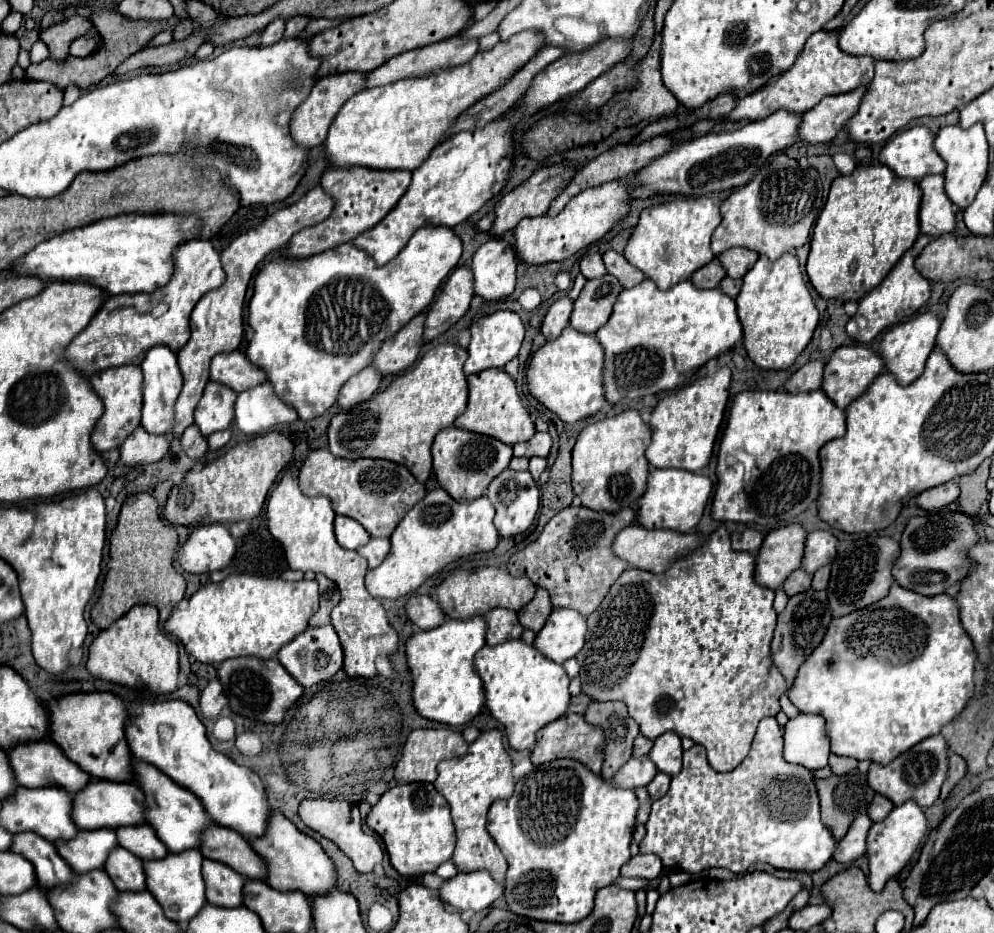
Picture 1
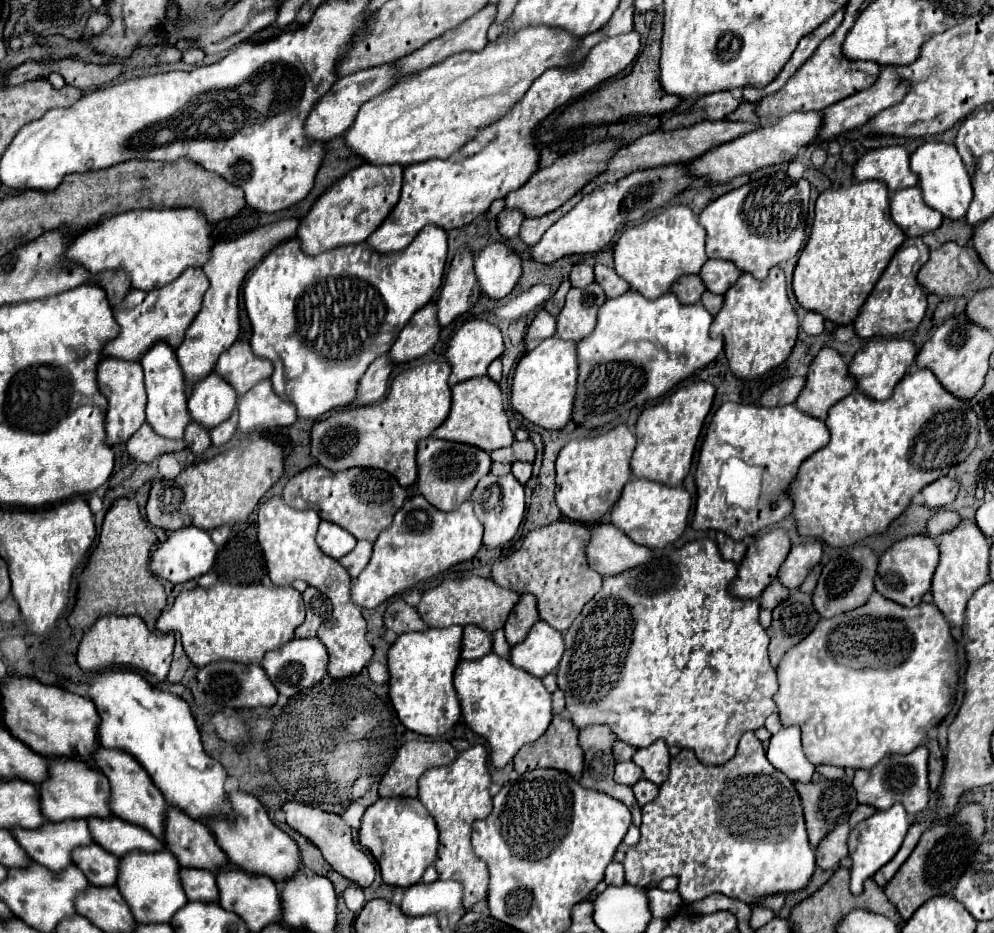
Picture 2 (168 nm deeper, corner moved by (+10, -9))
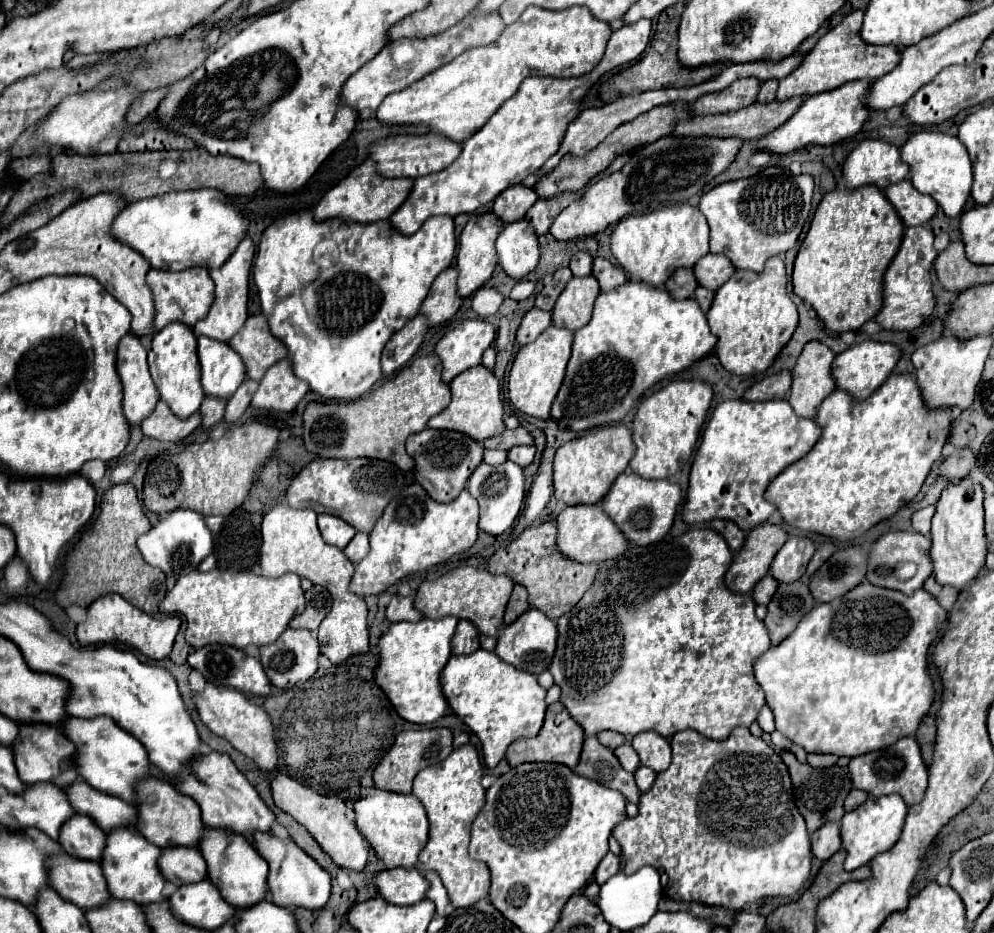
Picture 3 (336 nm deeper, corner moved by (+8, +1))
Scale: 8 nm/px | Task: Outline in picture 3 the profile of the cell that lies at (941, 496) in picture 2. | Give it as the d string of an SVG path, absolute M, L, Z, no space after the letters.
M968 448L958 450L956 454L948 456L940 466L940 476L944 476L950 482L956 482L958 478L968 476L968 472L976 466L976 454Z

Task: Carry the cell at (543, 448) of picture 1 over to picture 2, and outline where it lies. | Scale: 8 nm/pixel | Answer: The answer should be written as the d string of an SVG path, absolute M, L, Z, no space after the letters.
M532 440L514 442L508 448L500 448L500 450L490 452L490 458L494 462L506 462L506 464L514 464L514 462L520 462L520 460L522 462L534 462L534 456L536 456L536 448L534 448Z

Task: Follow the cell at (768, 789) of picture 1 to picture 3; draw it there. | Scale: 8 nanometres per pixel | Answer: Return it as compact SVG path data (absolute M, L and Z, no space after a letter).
M738 726L730 732L730 736L722 742L716 740L708 740L706 736L698 734L696 730L682 730L676 732L670 740L672 744L672 764L668 766L668 770L660 772L654 780L652 790L642 792L640 794L640 802L638 802L638 816L634 818L626 818L620 824L614 826L612 836L620 842L622 846L622 856L626 858L626 866L624 866L624 874L634 874L638 872L642 866L654 866L658 870L664 870L670 878L668 882L668 898L676 900L676 902L700 902L706 906L722 906L726 910L742 910L744 906L764 900L764 898L778 898L778 896L792 896L800 890L800 886L808 880L810 874L810 860L812 860L812 850L810 850L810 838L806 832L806 824L802 814L798 812L794 798L792 798L792 782L788 776L788 768L782 762L780 754L776 754L762 738L756 738L750 734L748 728Z

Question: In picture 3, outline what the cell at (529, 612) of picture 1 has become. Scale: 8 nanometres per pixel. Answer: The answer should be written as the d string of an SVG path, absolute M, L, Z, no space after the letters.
M514 586L512 590L512 596L508 600L508 606L506 606L506 614L504 614L504 622L510 624L514 622L518 616L522 616L526 610L528 610L528 594L526 594L526 588L522 586Z

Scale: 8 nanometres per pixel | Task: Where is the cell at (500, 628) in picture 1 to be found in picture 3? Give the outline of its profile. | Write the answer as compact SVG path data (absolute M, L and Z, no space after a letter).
M460 620L456 626L456 634L452 638L452 654L472 654L478 646L478 630L472 622Z

